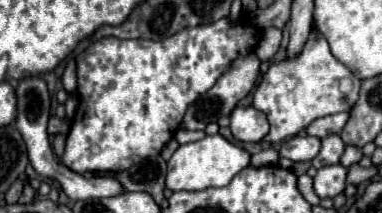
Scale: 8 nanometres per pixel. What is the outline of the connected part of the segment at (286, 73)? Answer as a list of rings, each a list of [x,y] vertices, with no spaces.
[[[311,29],[303,51],[293,59],[285,57],[273,61],[253,91],[253,107],[263,111],[271,125],[271,131],[261,139],[261,143],[281,143],[303,133],[307,125],[319,117],[349,111],[357,95],[359,79],[331,55],[327,41]]]

